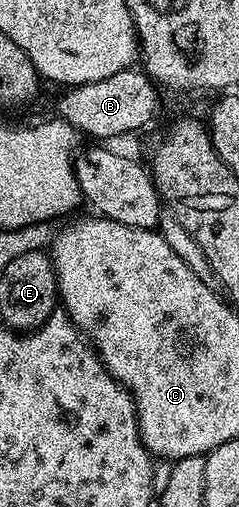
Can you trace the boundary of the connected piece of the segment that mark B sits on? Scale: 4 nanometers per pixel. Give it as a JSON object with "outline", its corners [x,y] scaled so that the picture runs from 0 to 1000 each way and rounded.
{"outline":[[[556,134],[464,146],[464,154],[331,166],[259,181],[272,183],[238,197],[234,227],[293,241],[360,270],[393,268],[406,280],[456,280],[469,268],[523,268],[632,243],[678,189],[628,150]]]}

